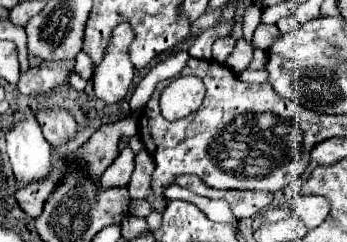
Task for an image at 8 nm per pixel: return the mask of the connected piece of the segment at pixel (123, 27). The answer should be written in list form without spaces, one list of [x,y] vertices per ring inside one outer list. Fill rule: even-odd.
[[[120,24],[112,32],[110,48],[106,50],[102,64],[98,66],[98,72],[94,74],[94,94],[108,104],[120,102],[128,94],[128,88],[132,84],[134,68],[126,56],[126,46],[132,38],[132,28],[128,24]]]

